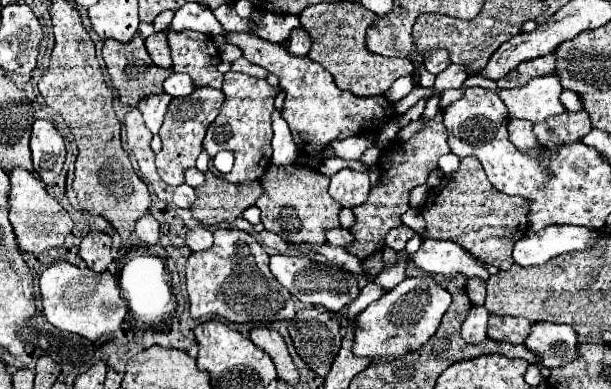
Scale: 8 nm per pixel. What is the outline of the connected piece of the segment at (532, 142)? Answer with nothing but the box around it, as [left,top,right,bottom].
[509,120,543,156]

